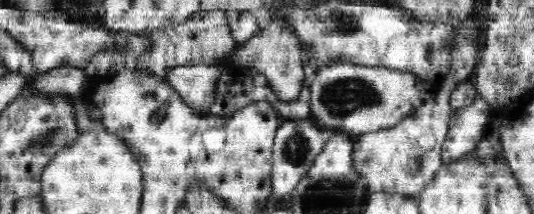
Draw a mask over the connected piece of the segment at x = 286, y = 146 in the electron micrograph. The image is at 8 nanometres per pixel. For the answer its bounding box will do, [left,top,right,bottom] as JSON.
[271,119,334,198]

